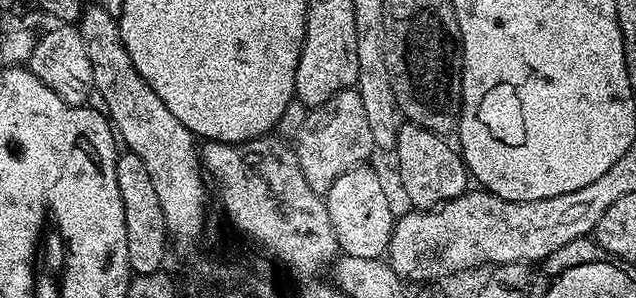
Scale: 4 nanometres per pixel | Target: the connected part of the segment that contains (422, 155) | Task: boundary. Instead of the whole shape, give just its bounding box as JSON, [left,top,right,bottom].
[395,121,471,211]

